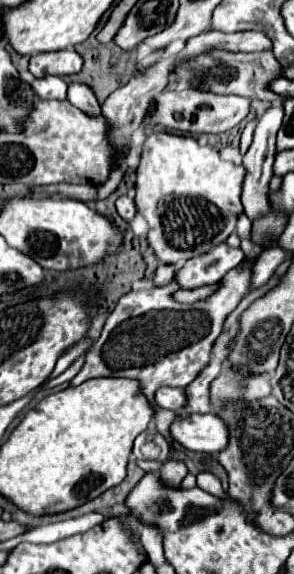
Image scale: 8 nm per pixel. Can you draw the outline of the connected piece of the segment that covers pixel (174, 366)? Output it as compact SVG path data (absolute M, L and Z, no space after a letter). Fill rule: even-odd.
M257 258L243 260L237 268L227 272L215 294L195 304L179 304L173 298L173 292L181 290L175 282L121 296L115 310L107 316L101 336L87 350L83 368L69 384L79 386L91 378L125 376L139 380L149 400L153 400L155 390L161 386L187 386L209 364L211 346L221 334L227 316L249 294L255 262Z

